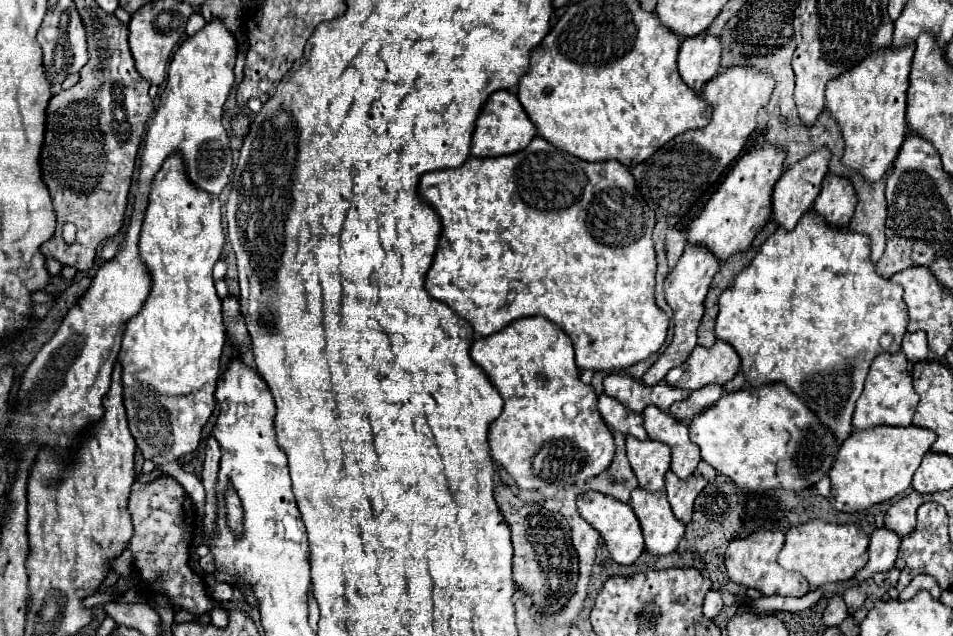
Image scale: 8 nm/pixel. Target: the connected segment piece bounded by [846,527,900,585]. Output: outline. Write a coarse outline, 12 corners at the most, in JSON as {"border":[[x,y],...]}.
{"border":[[888,529],[870,537],[870,559],[846,585],[862,585],[868,577],[890,571],[900,539]]}

